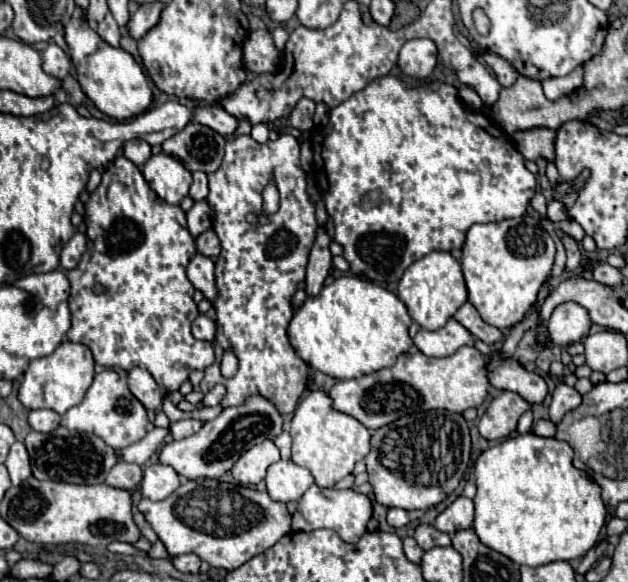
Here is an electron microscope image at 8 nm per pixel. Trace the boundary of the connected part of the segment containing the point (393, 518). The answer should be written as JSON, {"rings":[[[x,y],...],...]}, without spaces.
{"rings":[[[390,508],[388,510],[388,524],[392,528],[402,528],[406,526],[409,522],[419,520],[424,515],[421,510],[402,510],[402,508]]]}

